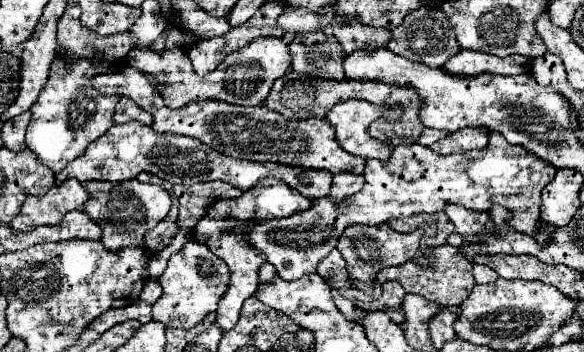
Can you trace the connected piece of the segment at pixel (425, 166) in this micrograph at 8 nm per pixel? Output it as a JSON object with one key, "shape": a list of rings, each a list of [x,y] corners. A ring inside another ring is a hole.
{"shape":[[[490,132],[488,136],[490,142],[484,150],[448,156],[438,156],[420,144],[396,146],[390,160],[366,162],[364,188],[354,196],[348,196],[344,202],[332,204],[332,200],[324,196],[316,200],[310,210],[282,220],[246,224],[242,230],[250,244],[268,256],[270,264],[284,280],[298,280],[316,272],[316,264],[336,248],[338,238],[348,224],[378,226],[386,224],[386,220],[412,214],[442,212],[446,204],[460,204],[474,212],[490,212],[494,204],[500,204],[512,214],[508,226],[546,244],[552,238],[552,228],[540,220],[540,192],[552,182],[556,168],[524,148],[508,144],[498,132]]]}

